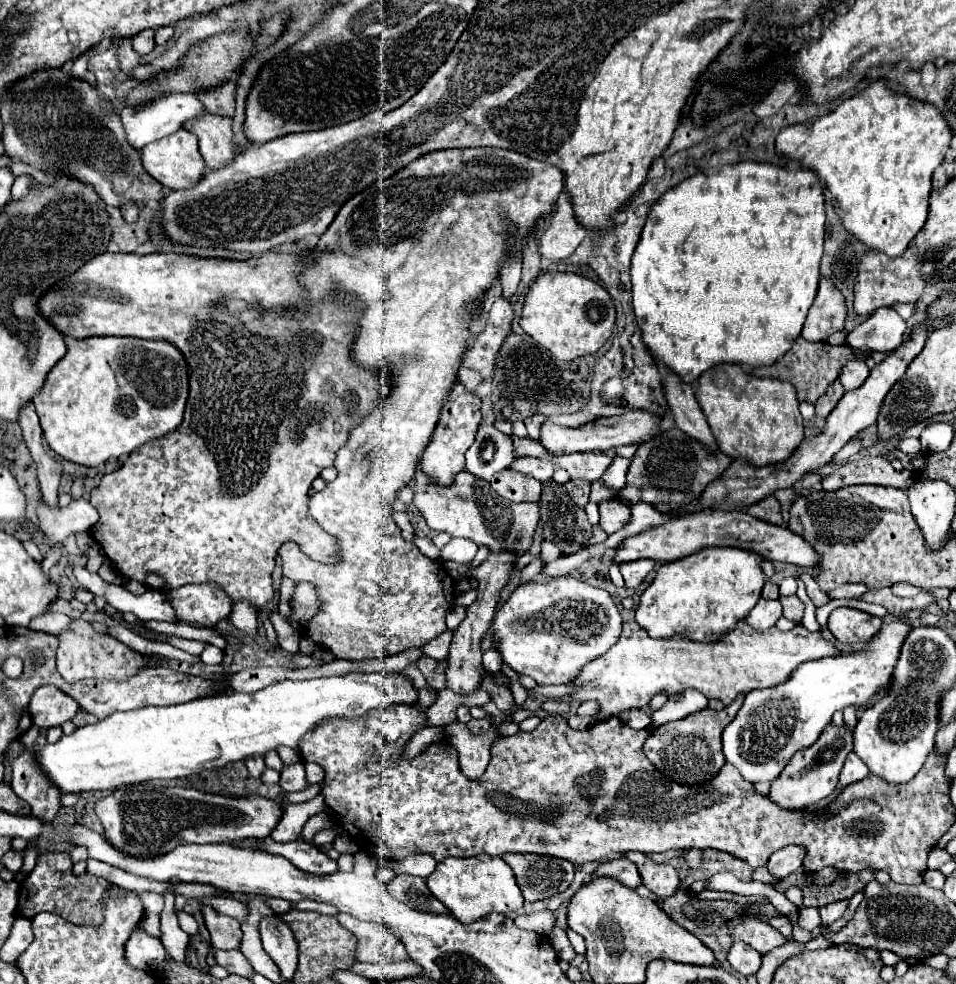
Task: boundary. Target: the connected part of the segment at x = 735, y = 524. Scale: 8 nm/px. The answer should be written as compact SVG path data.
M699 511L693 515L685 515L679 519L669 519L667 523L659 525L659 527L651 527L645 529L633 537L627 537L617 549L615 555L611 557L611 563L621 565L621 563L629 563L629 561L637 561L637 559L653 559L653 561L675 561L681 557L687 557L703 547L741 547L747 551L755 551L759 555L763 555L769 561L781 561L781 563L791 563L797 567L819 567L821 559L819 553L811 547L811 543L807 543L801 535L791 533L787 527L783 525L771 525L767 521L759 521L755 517L751 517L745 511Z

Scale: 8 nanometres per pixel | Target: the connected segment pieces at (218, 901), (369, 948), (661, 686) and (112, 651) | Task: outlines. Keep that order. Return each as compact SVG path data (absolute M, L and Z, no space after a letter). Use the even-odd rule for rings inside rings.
M204 897L200 900L200 902L211 905L219 911L219 913L234 917L238 921L242 921L247 916L247 910L245 909L243 903L235 899Z
M339 913L337 921L357 935L357 959L369 963L391 963L407 959L403 943L387 931L387 927L373 921L359 921L347 913Z
M633 621L633 623L623 623L623 633L619 641L605 655L593 659L581 669L581 675L573 681L579 683L581 687L573 697L579 701L589 701L589 699L599 701L601 711L597 713L597 719L617 717L621 711L627 709L645 709L649 705L649 699L659 691L665 691L667 695L675 695L675 693L683 693L685 689L697 689L709 699L715 697L721 699L723 705L729 705L739 693L749 693L755 687L771 687L783 683L789 677L789 673L805 661L833 657L837 653L839 651L829 641L825 641L819 631L811 633L803 625L797 625L791 631L779 631L777 627L771 627L767 631L755 631L743 621L739 623L739 627L735 627L735 631L731 631L731 635L723 635L719 643L691 643L689 639L651 639L647 631L643 631L643 627L639 627L639 623Z
M73 619L71 625L61 631L59 635L59 649L57 649L57 671L69 683L77 683L81 679L127 679L137 675L137 671L145 667L155 667L157 659L143 655L119 639L111 635L97 633L85 619Z

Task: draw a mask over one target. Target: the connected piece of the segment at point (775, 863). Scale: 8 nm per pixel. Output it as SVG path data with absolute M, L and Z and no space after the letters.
M789 845L789 847L783 847L783 849L779 849L777 853L771 855L767 869L773 877L785 879L789 873L793 873L801 867L801 861L803 861L803 849Z

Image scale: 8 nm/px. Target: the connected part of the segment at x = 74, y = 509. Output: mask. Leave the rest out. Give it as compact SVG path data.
M43 499L37 505L39 527L49 538L49 551L41 561L43 571L49 575L49 569L61 559L63 541L77 533L87 531L99 521L97 509L87 499L71 501L67 507L51 507Z

